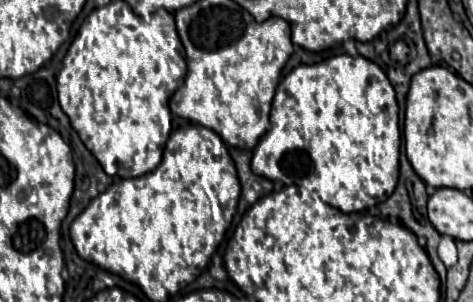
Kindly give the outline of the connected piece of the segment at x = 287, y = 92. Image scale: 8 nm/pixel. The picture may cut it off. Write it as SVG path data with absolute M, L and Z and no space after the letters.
M336 54L330 56L322 62L316 64L300 64L296 66L290 74L284 76L284 80L278 84L276 88L276 96L272 100L270 110L270 124L272 128L260 138L260 142L256 144L254 152L252 152L252 172L270 180L278 180L286 186L296 184L302 186L306 190L314 190L320 194L320 198L342 210L342 212L362 212L368 210L380 202L384 202L396 188L398 182L398 158L400 158L400 124L398 124L398 102L396 102L396 92L388 80L388 76L384 74L384 70L378 64L372 64L370 60L364 60L364 56L350 56L350 54Z

